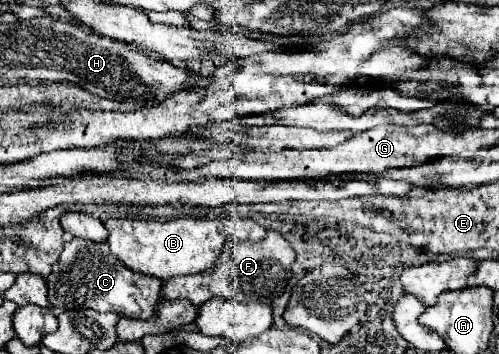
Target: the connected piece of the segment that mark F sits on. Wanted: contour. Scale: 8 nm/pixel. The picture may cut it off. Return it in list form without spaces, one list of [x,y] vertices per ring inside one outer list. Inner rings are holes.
[[[274,229],[266,231],[266,237],[262,241],[230,241],[226,243],[222,255],[216,259],[214,267],[210,271],[198,273],[198,275],[182,275],[174,277],[164,283],[162,297],[164,295],[178,295],[178,299],[188,299],[192,305],[202,305],[210,299],[232,299],[232,301],[258,301],[270,305],[274,299],[278,299],[290,277],[292,277],[292,263],[296,259],[296,253],[292,245],[286,241],[286,237]]]

